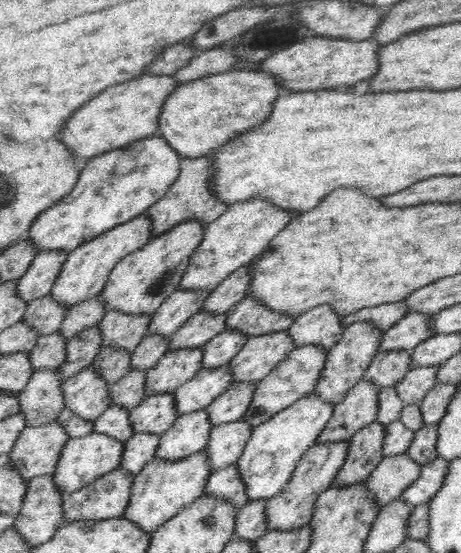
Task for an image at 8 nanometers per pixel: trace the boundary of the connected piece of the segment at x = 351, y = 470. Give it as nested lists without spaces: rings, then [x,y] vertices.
[[[373,421],[359,429],[348,445],[348,455],[344,465],[340,467],[332,486],[347,486],[364,481],[384,458],[382,445],[386,437],[386,424]]]

